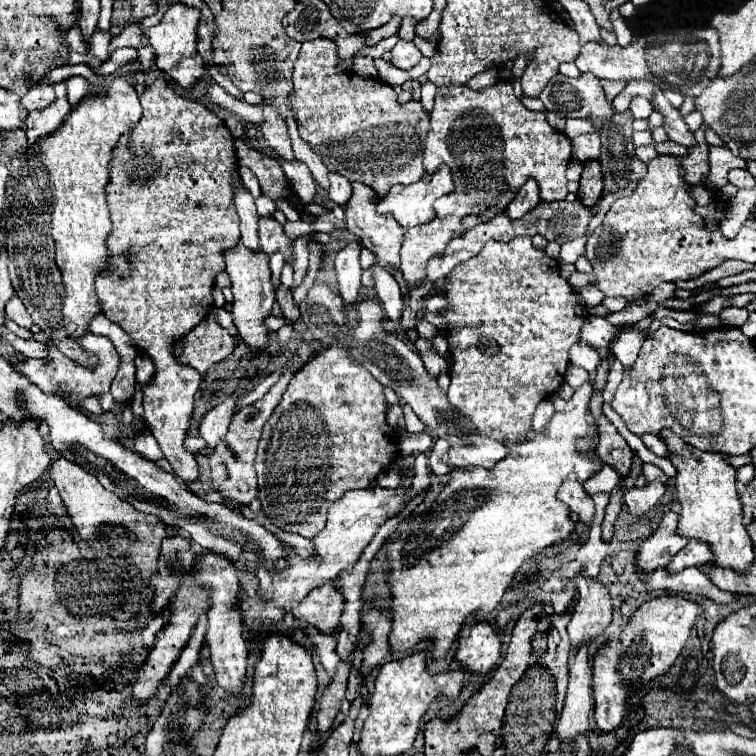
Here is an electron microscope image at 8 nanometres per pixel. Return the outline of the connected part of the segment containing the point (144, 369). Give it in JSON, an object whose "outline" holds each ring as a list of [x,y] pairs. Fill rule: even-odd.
{"outline":[[[138,354],[136,356],[136,384],[146,386],[152,380],[154,372],[156,372],[156,368],[154,368],[152,360],[148,360],[146,354]]]}

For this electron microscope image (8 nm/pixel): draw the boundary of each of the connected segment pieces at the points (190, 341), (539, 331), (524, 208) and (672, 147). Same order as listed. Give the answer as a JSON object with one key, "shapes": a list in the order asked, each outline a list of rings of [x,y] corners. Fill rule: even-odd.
{"shapes":[[[[212,316],[192,328],[178,344],[174,354],[180,356],[182,364],[188,364],[200,374],[206,374],[216,362],[224,360],[234,350],[234,340],[228,330],[220,328]]],[[[518,236],[506,244],[502,242],[486,242],[484,250],[480,250],[478,256],[474,256],[472,260],[460,264],[446,282],[446,294],[444,298],[452,304],[450,310],[440,312],[440,316],[448,318],[450,328],[446,330],[446,340],[448,340],[448,350],[450,350],[450,358],[452,358],[452,368],[450,368],[450,388],[448,388],[448,400],[454,406],[454,410],[458,410],[460,414],[468,416],[472,420],[472,424],[480,430],[480,434],[500,440],[504,442],[504,446],[512,448],[516,442],[522,442],[528,432],[532,430],[532,414],[536,410],[536,406],[540,404],[540,400],[544,400],[546,396],[550,396],[552,392],[556,392],[562,384],[564,384],[564,374],[566,374],[566,366],[568,366],[568,350],[574,342],[580,340],[580,328],[584,324],[584,320],[588,318],[588,312],[578,304],[578,294],[576,290],[568,284],[568,280],[564,280],[558,272],[558,262],[554,262],[550,256],[546,256],[544,250],[536,250],[530,242],[530,238]]],[[[528,180],[522,188],[520,188],[520,192],[516,194],[516,198],[510,202],[510,206],[508,206],[508,218],[510,220],[520,220],[528,210],[532,210],[536,204],[538,204],[538,186],[536,186],[536,182],[532,182],[532,180]]],[[[664,142],[664,144],[656,144],[656,150],[658,154],[672,154],[672,156],[684,156],[684,152],[688,154],[688,148],[680,146],[680,144],[674,144],[674,142]]]]}

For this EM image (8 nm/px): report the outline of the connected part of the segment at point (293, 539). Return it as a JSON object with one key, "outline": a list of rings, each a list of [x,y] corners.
{"outline":[[[266,524],[266,528],[268,528],[272,534],[276,534],[278,540],[282,540],[282,542],[288,544],[288,546],[292,546],[302,558],[312,558],[312,556],[316,556],[316,550],[312,550],[314,546],[312,546],[310,540],[306,540],[306,538],[302,538],[302,536],[298,536],[298,534],[286,534],[286,532],[282,532],[280,528],[270,526],[270,524]]]}

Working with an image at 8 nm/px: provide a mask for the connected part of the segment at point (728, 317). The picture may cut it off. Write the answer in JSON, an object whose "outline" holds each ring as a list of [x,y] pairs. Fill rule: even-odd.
{"outline":[[[730,306],[730,308],[724,308],[720,314],[718,314],[722,326],[734,326],[734,328],[740,328],[746,318],[748,318],[748,312],[746,308],[736,308],[736,306]]]}

